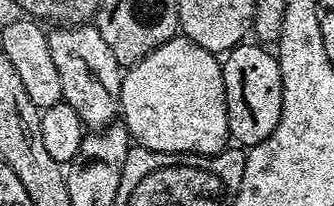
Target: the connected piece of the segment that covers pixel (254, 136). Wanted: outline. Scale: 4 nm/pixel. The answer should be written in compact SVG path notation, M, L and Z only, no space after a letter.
M242 42L224 57L221 73L227 102L227 122L230 137L238 145L251 149L263 142L275 130L281 117L281 71L277 57L260 43Z

